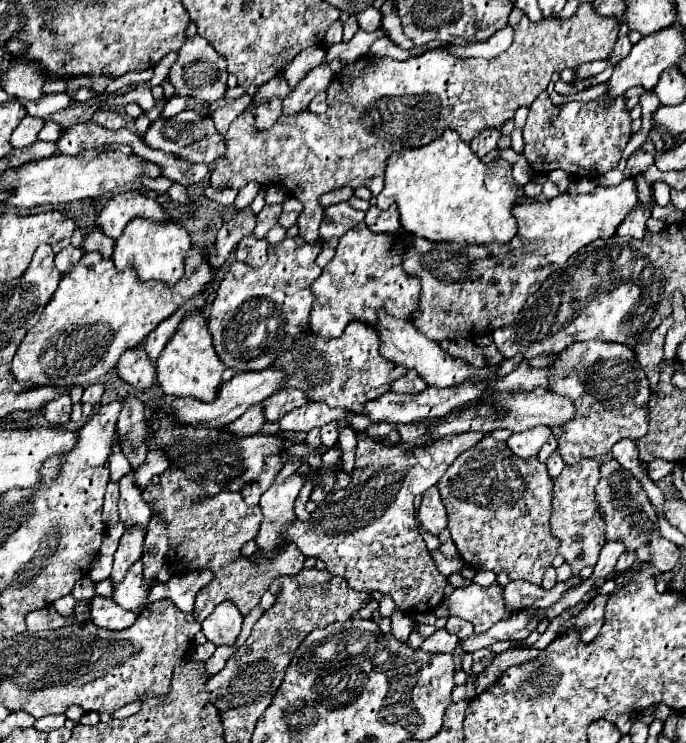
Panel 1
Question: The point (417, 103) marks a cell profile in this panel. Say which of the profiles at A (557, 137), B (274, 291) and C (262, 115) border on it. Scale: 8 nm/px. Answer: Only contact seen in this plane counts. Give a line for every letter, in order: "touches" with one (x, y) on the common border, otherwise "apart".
A: touches (535, 98)
B: touches (307, 241)
C: touches (266, 128)

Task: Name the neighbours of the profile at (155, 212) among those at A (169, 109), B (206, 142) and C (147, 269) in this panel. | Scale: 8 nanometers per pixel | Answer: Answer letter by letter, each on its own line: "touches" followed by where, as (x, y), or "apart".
A: apart
B: apart
C: touches (140, 217)

